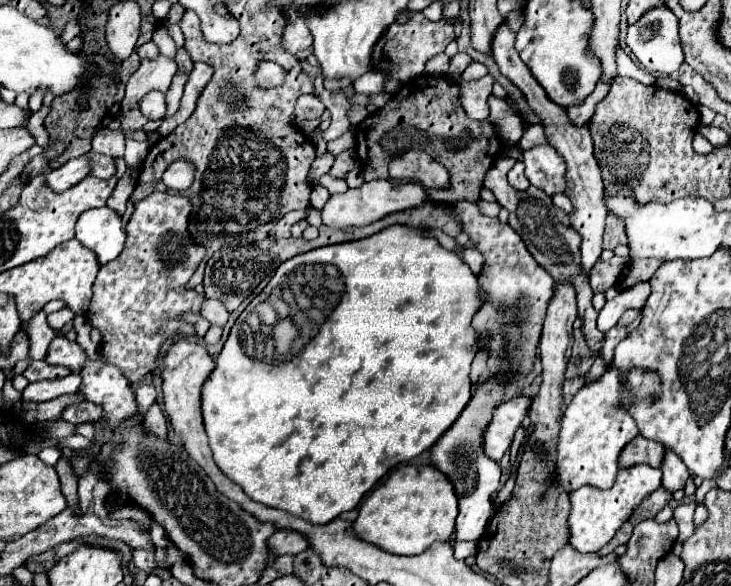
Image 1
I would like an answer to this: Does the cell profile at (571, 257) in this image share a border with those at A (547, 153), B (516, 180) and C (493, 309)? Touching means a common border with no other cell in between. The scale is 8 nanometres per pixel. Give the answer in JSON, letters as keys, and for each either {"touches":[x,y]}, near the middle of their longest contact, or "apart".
{"A":{"touches":[541,189]},"B":{"touches":[510,183]},"C":{"touches":[530,252]}}

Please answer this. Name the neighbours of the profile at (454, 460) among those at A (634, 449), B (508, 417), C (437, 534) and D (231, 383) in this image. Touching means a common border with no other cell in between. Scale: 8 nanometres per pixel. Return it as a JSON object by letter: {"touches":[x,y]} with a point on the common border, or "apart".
{"A":"apart","B":{"touches":[483,436]},"C":{"touches":[454,494]},"D":{"touches":[455,420]}}

